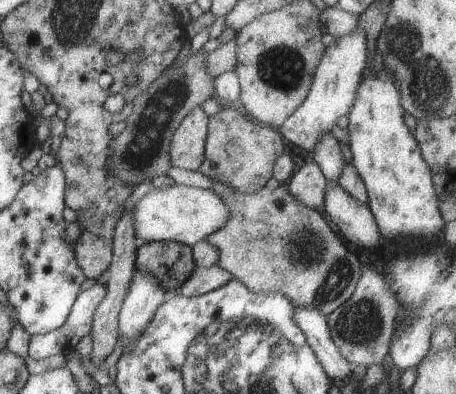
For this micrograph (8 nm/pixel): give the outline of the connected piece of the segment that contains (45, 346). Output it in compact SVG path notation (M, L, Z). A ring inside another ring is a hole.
M102 278L77 297L63 326L44 335L30 336L29 358L39 360L55 354L65 356L75 350L79 340L91 332L95 309L105 295L106 285Z

